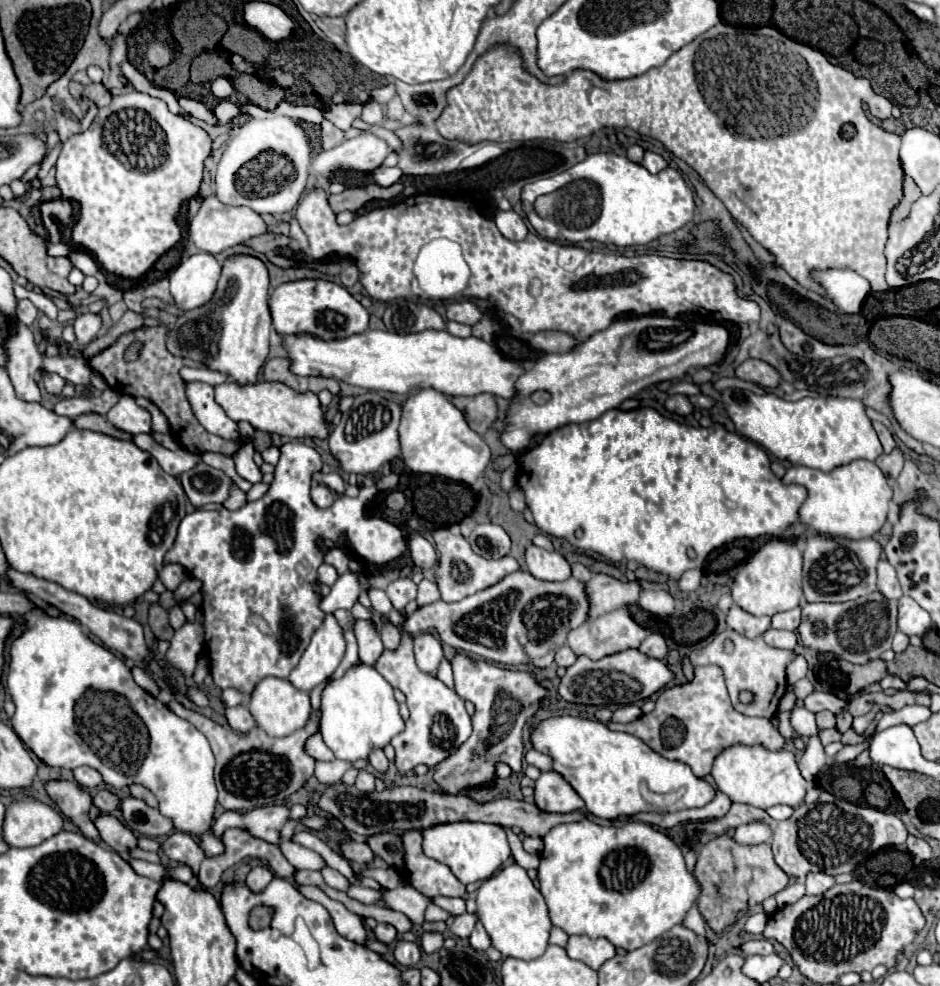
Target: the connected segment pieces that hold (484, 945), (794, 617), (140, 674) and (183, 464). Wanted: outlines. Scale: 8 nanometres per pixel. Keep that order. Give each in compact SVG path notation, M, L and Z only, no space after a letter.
M481 922L475 924L475 930L473 930L471 936L469 936L469 944L471 944L475 950L481 950L481 952L485 952L485 950L491 946L491 936L485 932L485 928L483 928Z
M793 608L787 612L779 612L773 616L773 628L783 628L783 630L797 630L801 620L801 610Z
M133 668L133 678L135 678L135 682L137 682L137 686L141 686L147 694L151 694L151 696L159 696L159 686L153 682L153 678L149 676L149 674L145 674L145 670L141 670L141 668Z
M135 434L133 436L133 442L141 448L141 450L147 450L159 464L161 468L171 474L171 476L179 476L191 468L195 468L199 462L201 462L201 456L199 454L193 454L193 452L187 452L185 448L179 448L179 450L167 450L163 446L159 446L149 434Z

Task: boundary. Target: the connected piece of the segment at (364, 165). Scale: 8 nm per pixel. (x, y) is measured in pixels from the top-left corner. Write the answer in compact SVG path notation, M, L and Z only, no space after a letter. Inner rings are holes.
M363 132L357 138L345 140L331 150L323 150L313 160L313 170L321 176L331 176L333 170L373 172L389 156L389 144L375 134Z

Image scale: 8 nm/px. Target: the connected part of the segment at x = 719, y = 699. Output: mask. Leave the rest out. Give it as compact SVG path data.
M713 664L695 668L691 682L661 690L657 706L651 714L643 714L629 724L609 722L607 726L611 730L621 730L641 738L649 748L669 760L689 764L697 776L707 776L711 772L713 758L733 744L761 744L769 750L781 750L785 744L785 738L773 726L771 718L743 716L731 706L725 686L719 684L719 666Z

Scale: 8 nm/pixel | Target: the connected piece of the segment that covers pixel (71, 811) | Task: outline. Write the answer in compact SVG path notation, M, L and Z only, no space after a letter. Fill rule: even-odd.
M59 778L47 780L45 790L57 802L61 812L67 814L83 830L83 836L99 840L99 832L95 832L95 826L89 818L89 808L93 804L89 792L85 792L75 780L59 780Z

